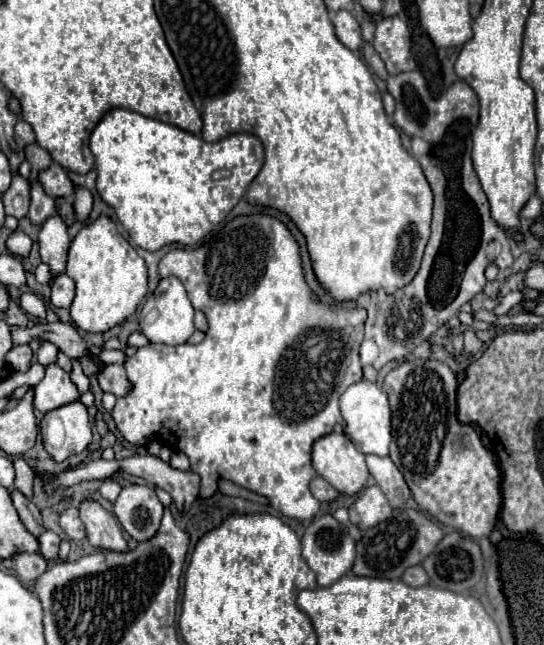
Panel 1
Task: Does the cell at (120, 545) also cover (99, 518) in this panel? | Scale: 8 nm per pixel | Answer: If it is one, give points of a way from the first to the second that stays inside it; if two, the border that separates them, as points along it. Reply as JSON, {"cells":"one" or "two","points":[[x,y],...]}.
{"cells":"one","points":[[116,540]]}

